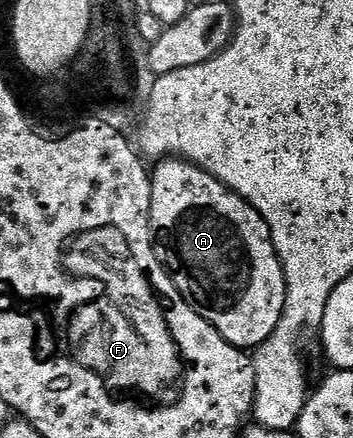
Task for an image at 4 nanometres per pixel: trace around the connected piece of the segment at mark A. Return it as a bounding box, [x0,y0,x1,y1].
[151,158,287,350]

